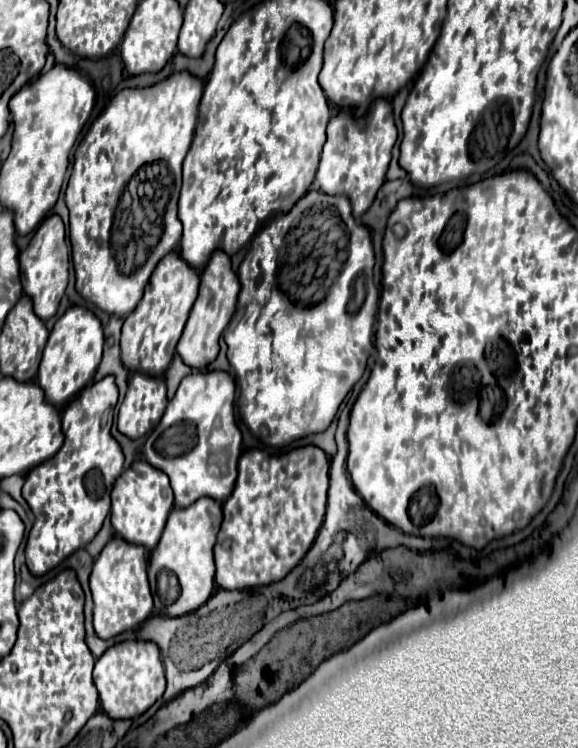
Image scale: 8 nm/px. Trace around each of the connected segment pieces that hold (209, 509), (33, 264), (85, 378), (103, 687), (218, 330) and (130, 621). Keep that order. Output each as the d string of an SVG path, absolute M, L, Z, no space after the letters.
M201 497L193 505L189 505L185 509L175 507L169 513L161 541L151 551L151 557L149 557L149 575L151 577L155 577L161 569L169 569L177 575L179 585L181 585L181 595L177 597L175 603L165 607L165 615L179 617L183 613L191 613L213 595L213 589L215 589L213 545L215 545L215 539L219 533L221 519L223 519L221 503L211 497Z
M49 215L39 229L35 231L31 243L25 251L19 253L19 269L21 269L21 281L23 291L33 301L33 311L37 317L47 321L57 313L59 301L65 293L67 279L69 279L69 249L65 241L65 227L59 215Z
M69 307L55 323L47 347L43 351L43 359L39 365L37 381L41 389L45 391L47 401L51 405L59 407L73 399L73 395L79 393L95 375L95 369L101 361L101 351L103 351L103 327L101 321L83 307Z
M131 639L109 647L95 663L93 683L99 691L101 709L115 719L131 719L147 711L165 691L165 669L159 647L153 641Z
M217 249L211 255L209 263L205 265L205 269L201 273L199 297L197 297L191 313L189 313L187 325L185 325L183 335L181 335L179 343L177 343L177 353L181 355L185 365L203 369L217 357L217 353L219 353L219 337L221 337L223 329L227 327L227 323L233 317L237 295L239 295L239 277L231 269L231 259L223 251Z
M113 537L93 563L91 593L95 603L93 625L101 639L115 637L121 631L143 623L153 609L153 597L147 581L147 551L141 545Z

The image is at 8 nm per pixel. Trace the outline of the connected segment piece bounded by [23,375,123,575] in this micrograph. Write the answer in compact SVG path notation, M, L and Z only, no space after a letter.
M113 375L85 387L63 411L63 447L57 455L25 475L23 497L35 515L25 545L27 567L33 575L47 573L67 555L85 547L97 535L109 513L109 491L123 471L123 451L111 435L117 397L119 393Z

